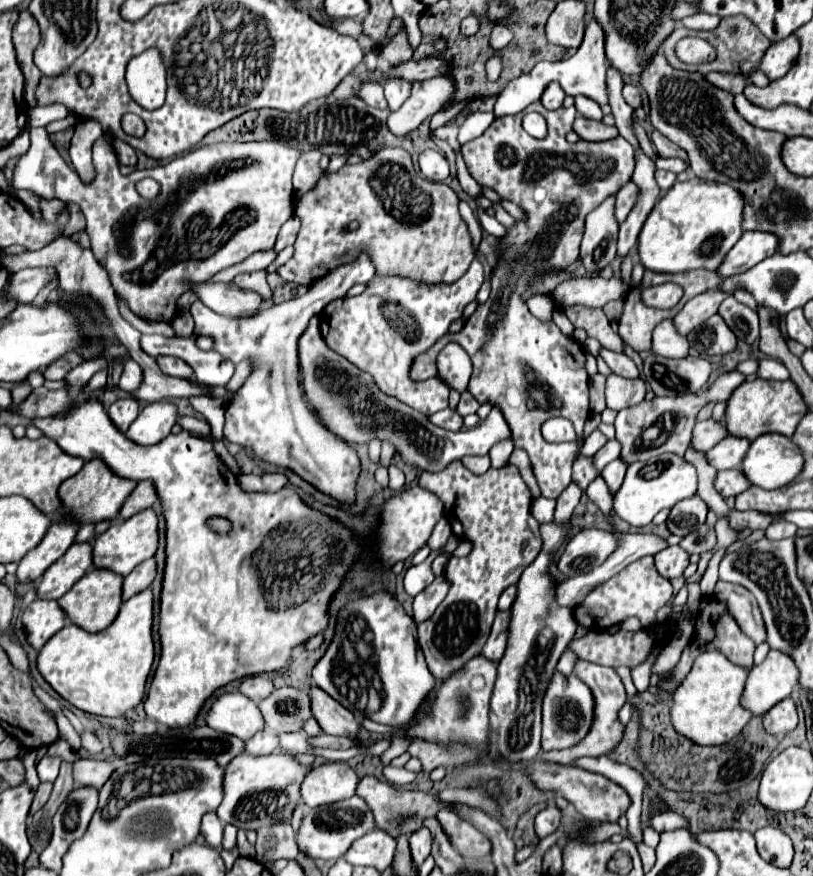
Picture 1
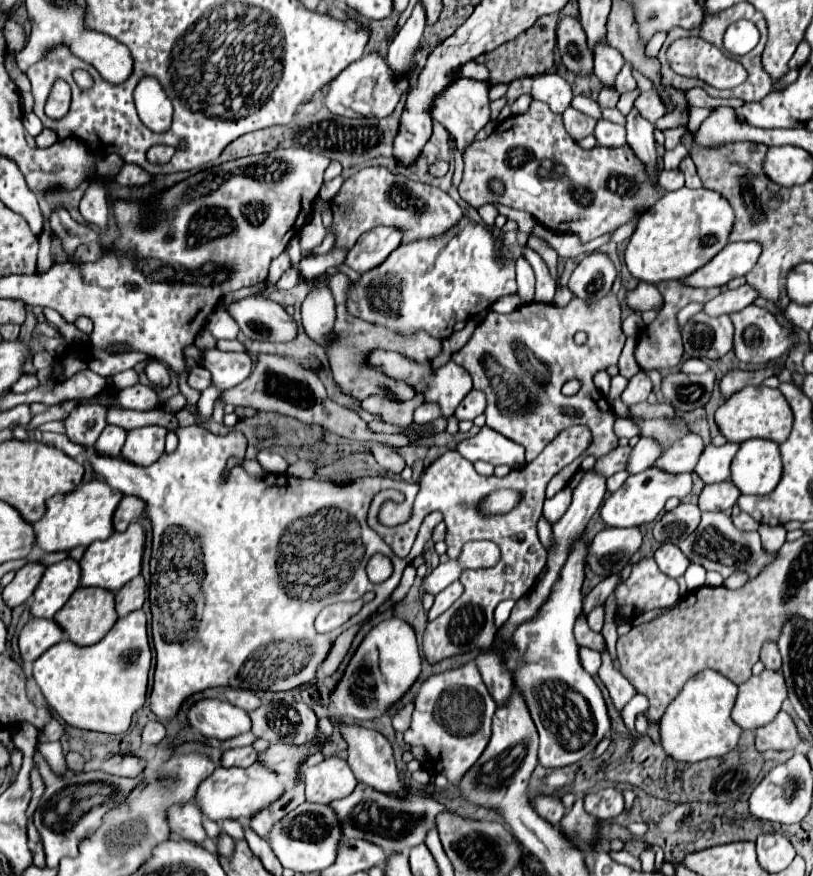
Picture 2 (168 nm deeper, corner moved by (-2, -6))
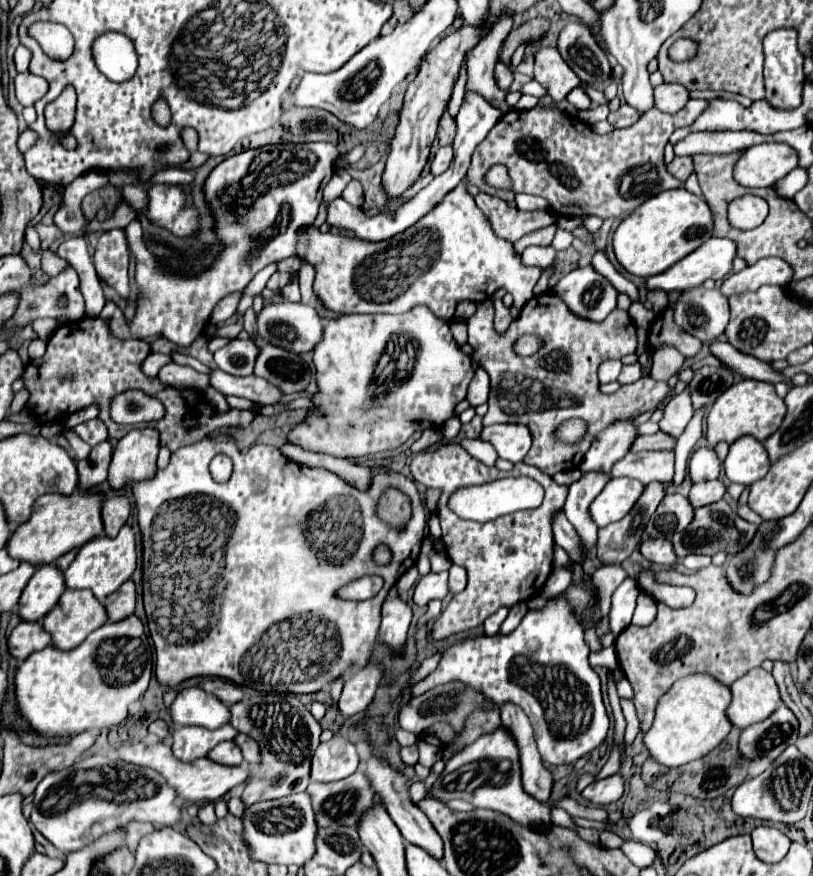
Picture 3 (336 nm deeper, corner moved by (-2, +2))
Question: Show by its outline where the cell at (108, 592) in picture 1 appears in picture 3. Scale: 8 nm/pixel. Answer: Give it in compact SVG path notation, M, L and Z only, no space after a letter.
M65 591L59 605L41 621L51 635L53 647L61 651L75 649L89 633L107 623L105 607L87 591Z

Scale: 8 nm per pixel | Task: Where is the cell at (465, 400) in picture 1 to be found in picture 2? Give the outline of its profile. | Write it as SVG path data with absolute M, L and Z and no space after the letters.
M471 391L461 403L459 403L459 407L457 407L457 411L455 411L455 417L459 419L459 421L473 421L477 415L481 415L485 411L485 395L481 393L481 391Z

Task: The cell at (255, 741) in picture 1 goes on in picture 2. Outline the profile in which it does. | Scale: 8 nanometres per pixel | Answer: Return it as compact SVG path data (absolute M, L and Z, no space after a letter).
M235 747L227 749L221 757L223 767L249 767L257 761L257 751L253 747Z

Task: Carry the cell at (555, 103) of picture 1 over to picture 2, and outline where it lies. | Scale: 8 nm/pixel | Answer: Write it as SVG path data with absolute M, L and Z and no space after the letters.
M545 73L545 75L535 77L531 95L533 95L533 99L547 103L551 107L551 111L557 115L561 115L573 99L571 85L557 73Z

